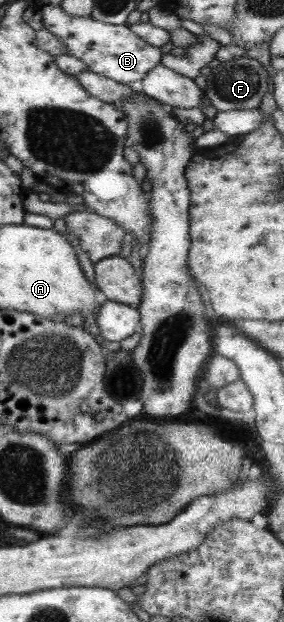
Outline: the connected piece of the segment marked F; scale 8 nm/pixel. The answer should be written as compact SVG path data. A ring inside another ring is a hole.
M246 54L220 62L205 75L205 81L204 96L217 111L256 110L261 104L262 96L268 91L264 68Z

